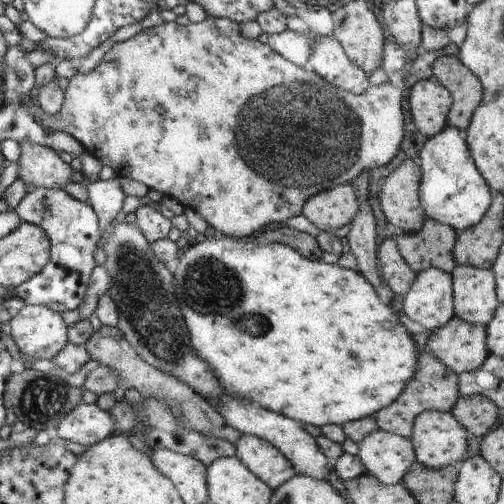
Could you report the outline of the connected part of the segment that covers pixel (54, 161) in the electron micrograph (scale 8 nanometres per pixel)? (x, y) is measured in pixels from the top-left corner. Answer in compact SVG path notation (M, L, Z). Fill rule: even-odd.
M33 143L19 144L18 178L24 185L52 189L70 180L73 169L53 149Z

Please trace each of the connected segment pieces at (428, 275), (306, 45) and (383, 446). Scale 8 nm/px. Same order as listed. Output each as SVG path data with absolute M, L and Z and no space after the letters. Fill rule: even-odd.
M435 267L420 271L404 298L402 311L432 332L455 317L454 288L450 273Z
M292 30L271 35L268 38L268 46L277 54L280 54L285 60L296 64L298 67L308 67L308 58L311 54L311 43L308 32L306 35L300 35Z
M381 429L364 438L359 447L365 473L384 485L401 483L416 462L410 440Z

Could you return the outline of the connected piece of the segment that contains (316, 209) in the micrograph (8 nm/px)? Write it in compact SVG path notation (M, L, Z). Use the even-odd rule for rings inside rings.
M339 185L318 192L305 204L302 213L315 228L328 233L352 223L359 210L357 194L352 185Z

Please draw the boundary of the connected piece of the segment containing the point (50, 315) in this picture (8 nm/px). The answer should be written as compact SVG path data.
M25 305L8 322L7 330L28 359L52 360L65 348L66 324L60 313L46 306Z

